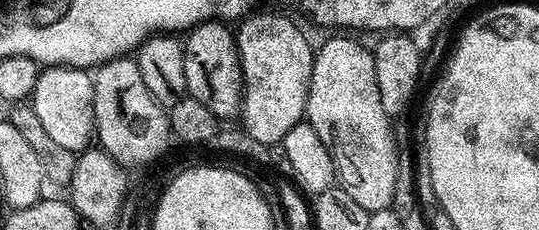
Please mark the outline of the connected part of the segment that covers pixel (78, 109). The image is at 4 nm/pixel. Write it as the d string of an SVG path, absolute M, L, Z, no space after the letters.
M46 68L39 73L36 88L32 95L32 105L36 116L40 116L40 125L48 131L48 136L52 136L52 140L56 140L56 144L61 144L63 148L68 148L75 152L81 152L87 149L96 138L93 98L94 79L85 69Z

